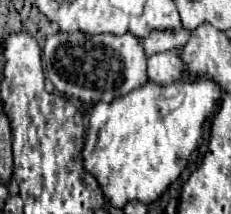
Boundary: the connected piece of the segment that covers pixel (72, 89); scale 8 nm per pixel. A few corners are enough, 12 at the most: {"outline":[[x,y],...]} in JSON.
{"outline":[[134,35],[46,37],[60,93],[112,101],[148,81]]}

